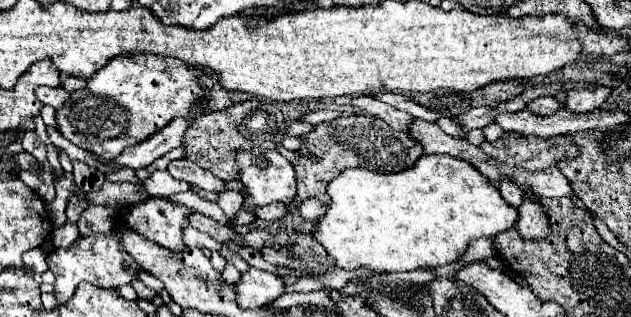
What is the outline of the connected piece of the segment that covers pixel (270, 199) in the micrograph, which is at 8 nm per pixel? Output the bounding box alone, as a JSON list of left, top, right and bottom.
[235,147,295,215]

